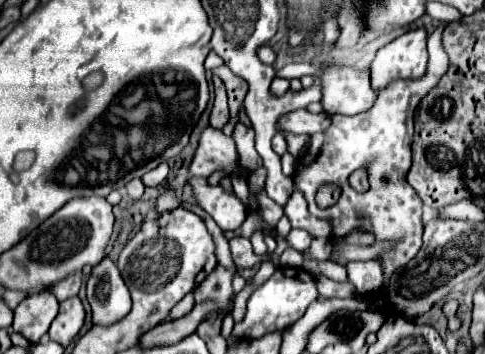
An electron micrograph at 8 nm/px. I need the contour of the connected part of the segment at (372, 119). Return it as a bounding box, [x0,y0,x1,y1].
[293,26,449,282]

